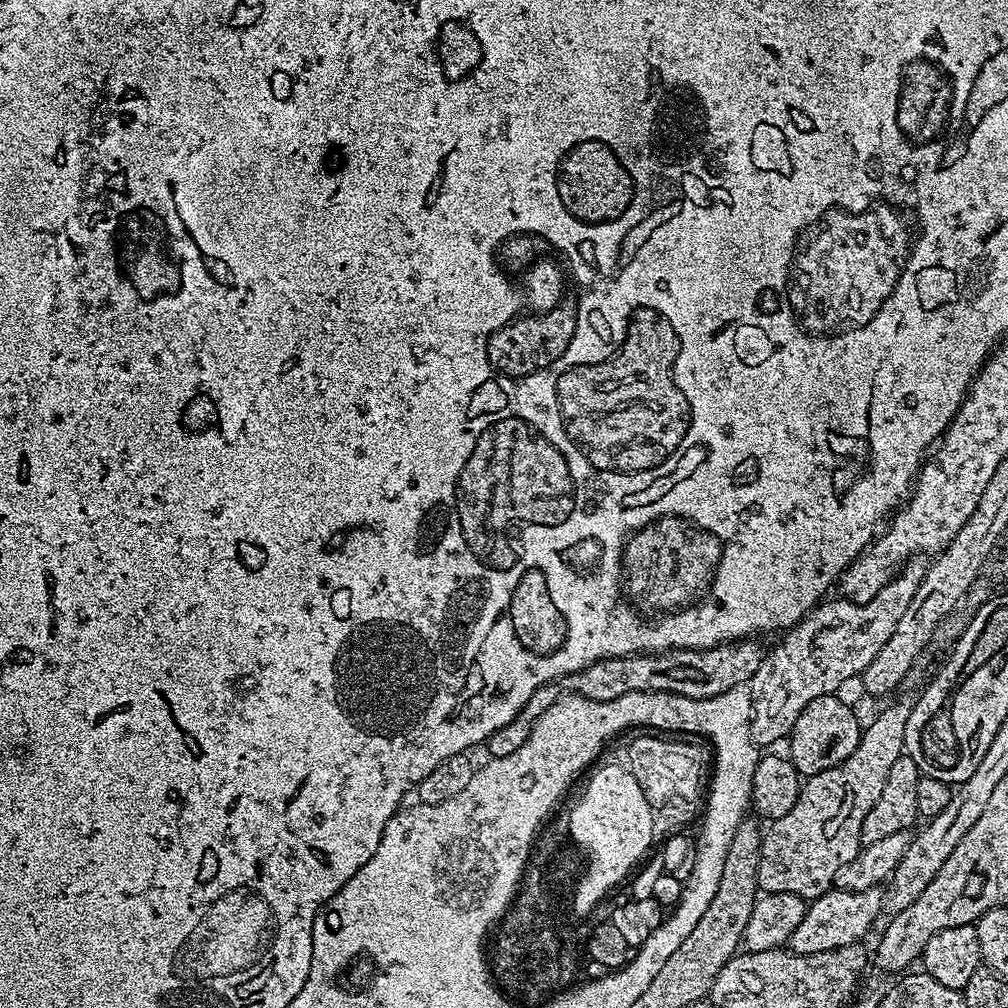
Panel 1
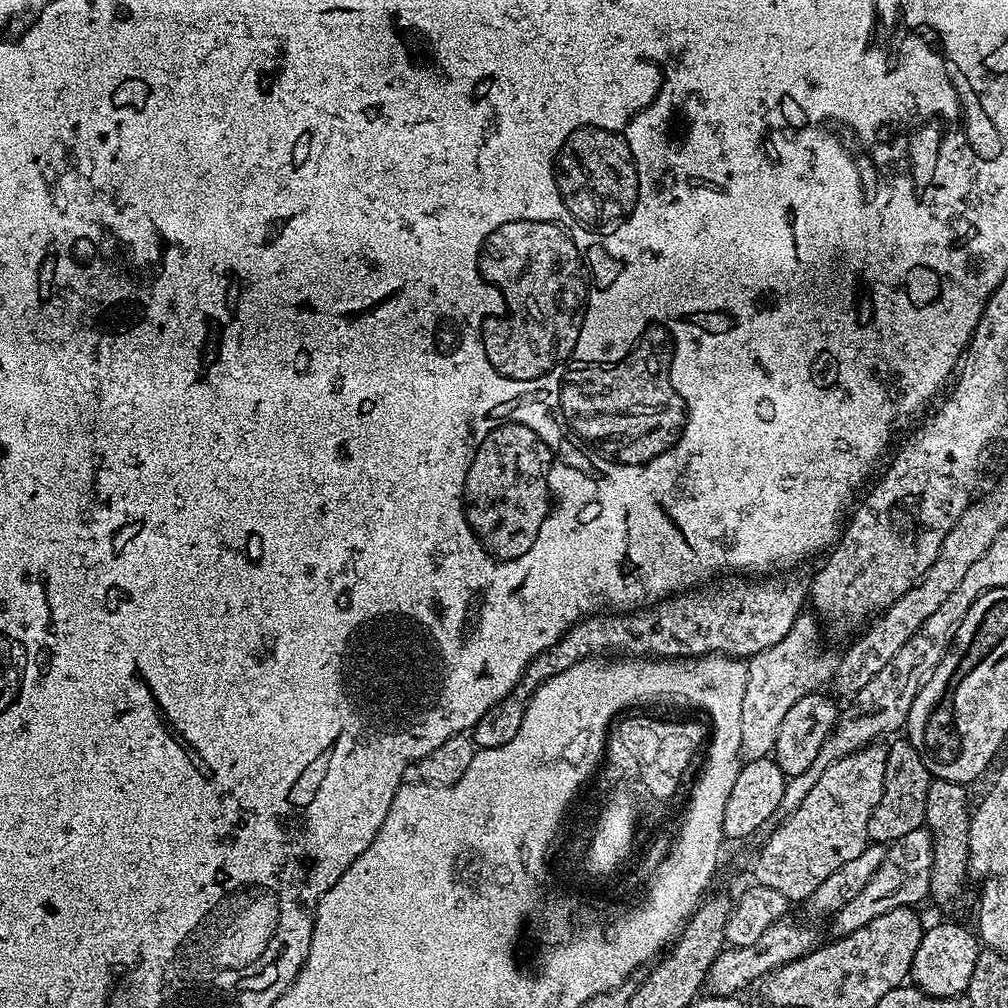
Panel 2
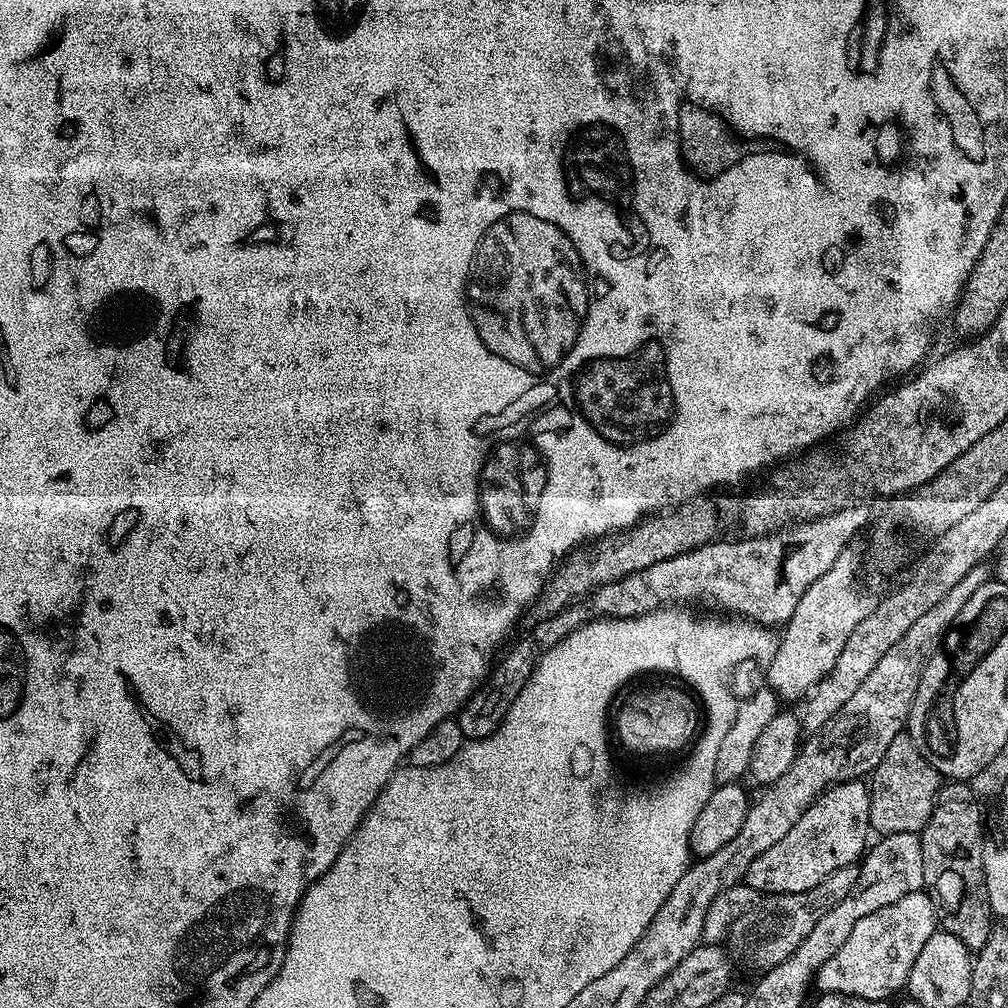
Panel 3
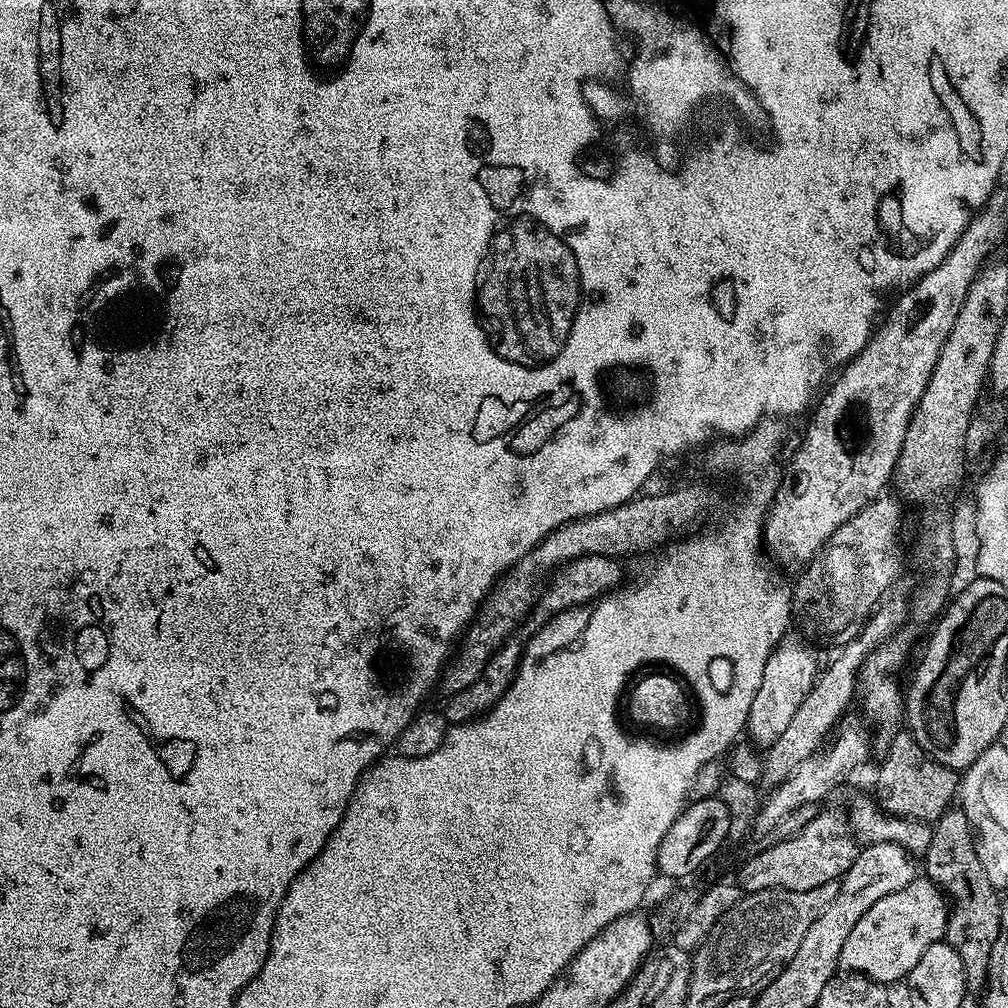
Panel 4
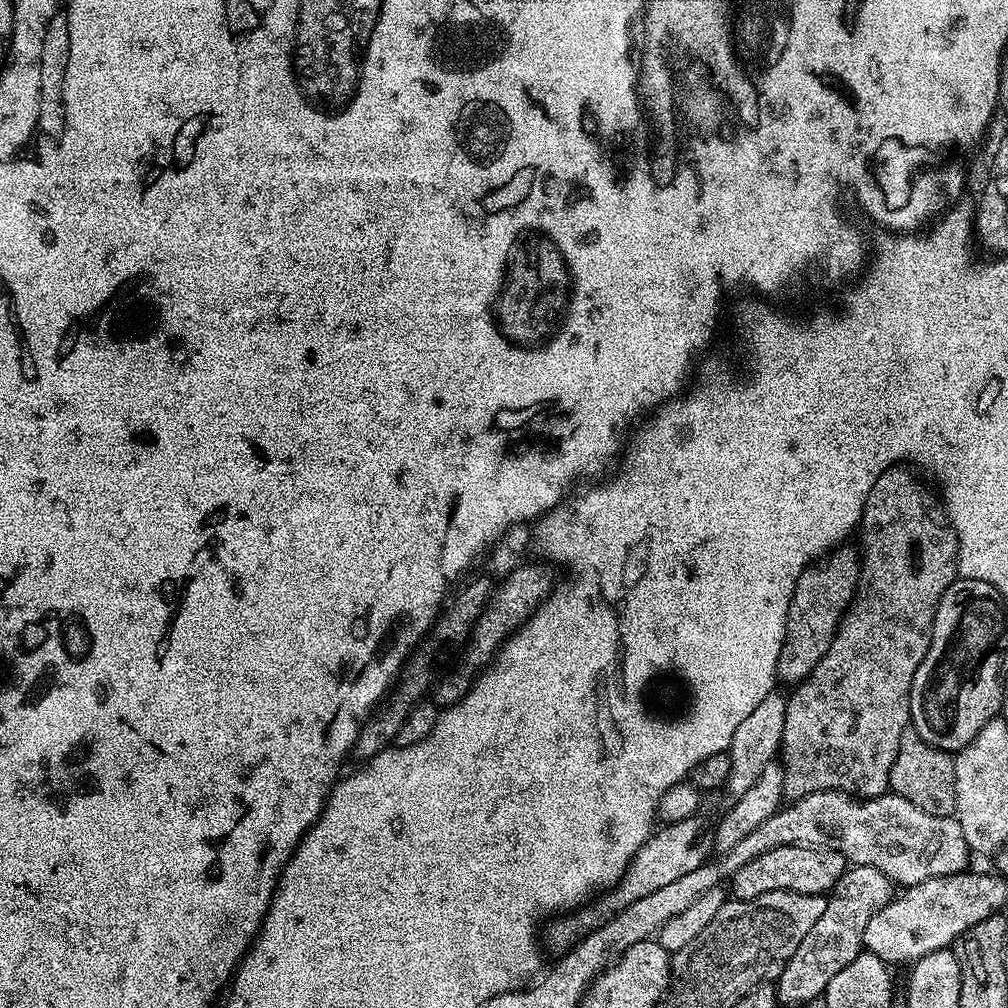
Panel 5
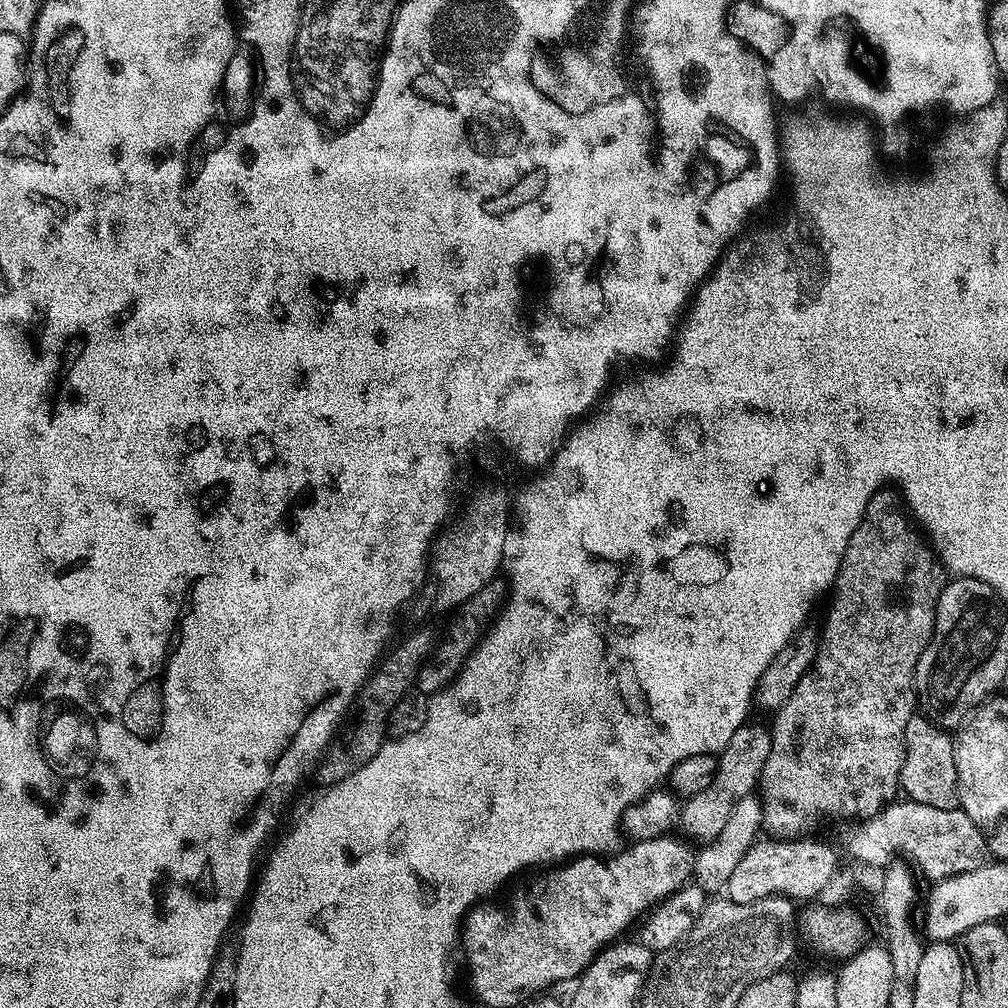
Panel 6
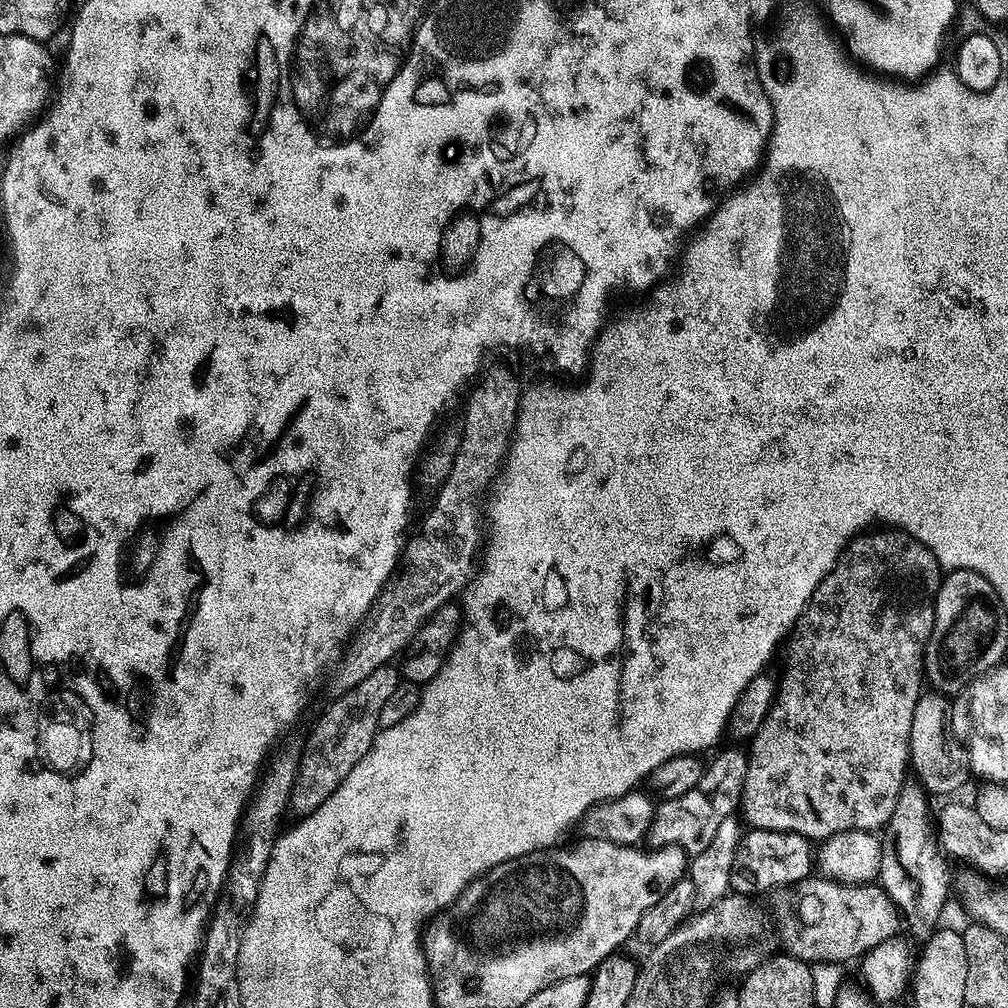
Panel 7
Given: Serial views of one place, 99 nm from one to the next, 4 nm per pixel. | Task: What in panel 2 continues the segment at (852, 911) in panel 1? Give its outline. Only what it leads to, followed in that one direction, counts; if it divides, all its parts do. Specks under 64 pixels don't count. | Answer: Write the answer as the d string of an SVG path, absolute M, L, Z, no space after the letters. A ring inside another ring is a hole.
M786 918L774 922L774 926L770 926L770 930L762 934L762 938L758 938L758 942L741 948L725 947L718 958L714 958L708 971L707 991L717 996L736 996L747 984L752 984L755 980L763 981L776 969L813 952L821 940L822 937L808 924L792 924Z

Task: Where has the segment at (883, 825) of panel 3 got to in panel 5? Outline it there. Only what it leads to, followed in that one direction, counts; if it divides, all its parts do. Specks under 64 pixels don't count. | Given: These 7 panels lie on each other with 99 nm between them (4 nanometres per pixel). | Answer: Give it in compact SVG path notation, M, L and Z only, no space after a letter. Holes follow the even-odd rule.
M905 728L898 754L894 758L894 766L890 770L889 789L895 795L906 798L906 802L914 802L926 814L950 816L956 810L956 775L955 759L949 753L930 746L917 733L915 728Z

